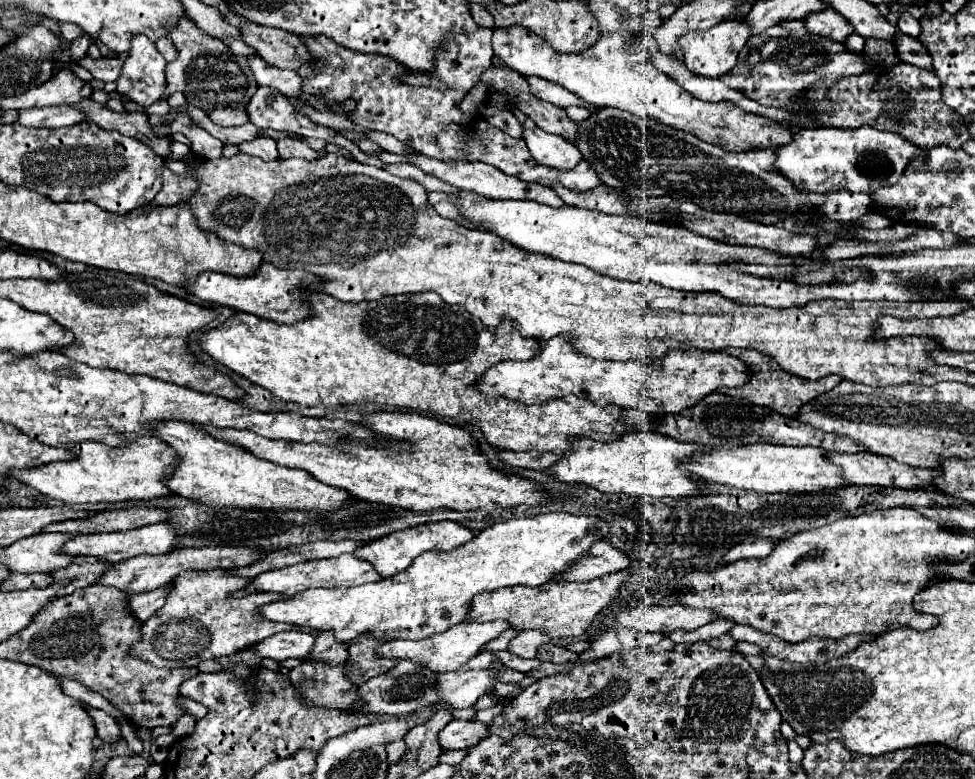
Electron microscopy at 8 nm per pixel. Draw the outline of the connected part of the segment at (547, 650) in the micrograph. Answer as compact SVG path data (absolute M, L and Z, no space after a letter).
M550 642L550 644L544 644L538 650L538 658L544 660L544 662L576 662L578 654L568 650L568 648L562 648L562 646Z

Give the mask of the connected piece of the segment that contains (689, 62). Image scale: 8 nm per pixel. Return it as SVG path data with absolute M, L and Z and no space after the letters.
M730 20L726 24L712 26L708 32L686 32L684 36L678 38L678 44L682 46L684 62L690 72L706 78L716 78L734 68L736 58L748 40L750 40L750 28L746 28L740 20Z

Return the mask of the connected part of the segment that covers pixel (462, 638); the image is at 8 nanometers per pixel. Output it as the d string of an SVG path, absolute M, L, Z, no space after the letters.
M494 620L494 622L484 622L484 624L462 622L458 626L448 628L442 634L434 634L434 636L422 638L422 640L388 640L382 648L378 648L378 654L386 656L386 658L400 658L400 660L412 658L412 660L420 662L422 666L430 666L430 670L450 672L450 670L458 670L458 666L462 666L466 660L470 660L474 654L478 654L484 644L498 638L498 634L508 628L510 628L510 624L504 620Z

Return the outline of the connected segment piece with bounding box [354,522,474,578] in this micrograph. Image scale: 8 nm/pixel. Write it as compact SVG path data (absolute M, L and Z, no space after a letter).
M430 522L430 524L422 524L422 526L414 526L414 528L406 528L402 532L394 532L388 534L380 540L368 542L366 546L358 548L354 554L358 554L362 560L368 560L384 578L390 578L402 570L406 570L422 552L446 552L446 550L456 550L460 546L464 546L466 542L470 542L474 538L474 534L454 522Z

